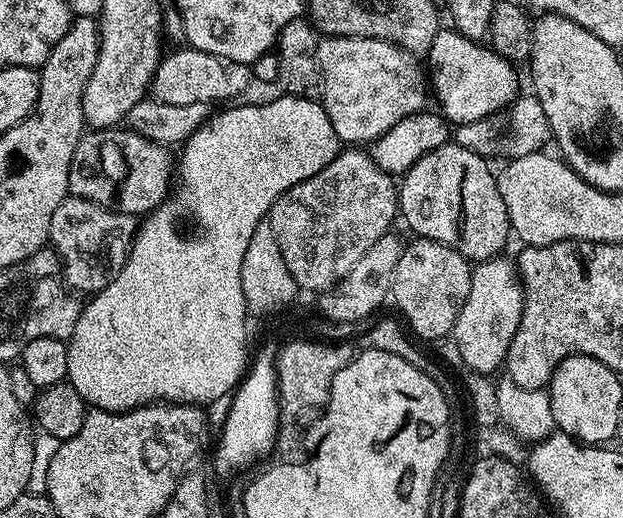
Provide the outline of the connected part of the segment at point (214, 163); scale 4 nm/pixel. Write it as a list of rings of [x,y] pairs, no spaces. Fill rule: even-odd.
[[[283,93],[281,97],[274,98],[271,102],[262,102],[259,106],[227,105],[225,108],[219,109],[222,110],[219,114],[218,111],[211,113],[210,117],[203,122],[202,127],[187,142],[181,143],[182,155],[177,155],[176,158],[176,189],[173,191],[172,197],[163,202],[159,209],[151,210],[141,219],[138,232],[134,235],[134,243],[130,245],[124,268],[120,268],[116,277],[83,305],[82,314],[78,317],[76,328],[68,340],[66,377],[70,386],[76,388],[76,392],[80,392],[87,407],[95,410],[110,410],[114,414],[134,410],[137,406],[162,403],[205,407],[206,402],[218,402],[222,397],[226,398],[243,379],[248,367],[248,354],[246,356],[248,311],[244,289],[241,287],[240,266],[248,242],[252,239],[257,225],[269,215],[270,209],[274,207],[279,196],[288,192],[288,188],[292,188],[296,184],[316,176],[316,172],[328,168],[328,164],[332,164],[332,160],[344,146],[336,136],[336,128],[332,128],[332,120],[328,120],[328,112],[324,112],[321,101],[314,99],[313,102],[313,97],[295,96],[288,93]],[[174,214],[194,214],[199,228],[202,229],[202,234],[194,234],[191,238],[185,238],[178,231],[178,218]]]

